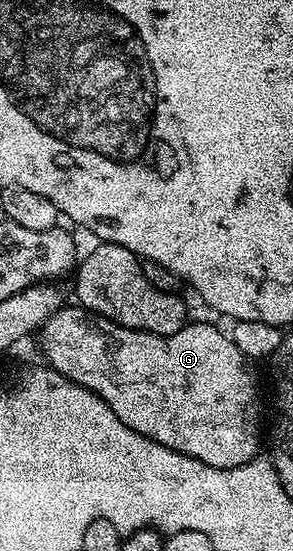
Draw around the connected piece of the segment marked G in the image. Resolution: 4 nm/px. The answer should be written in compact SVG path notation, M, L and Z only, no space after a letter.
M63 306L40 329L49 370L59 371L66 379L95 391L128 429L136 429L136 433L168 449L204 461L204 465L232 469L259 454L258 383L246 356L236 349L233 338L227 332L225 335L221 326L187 322L175 335L153 335L121 327L93 311L73 306Z

